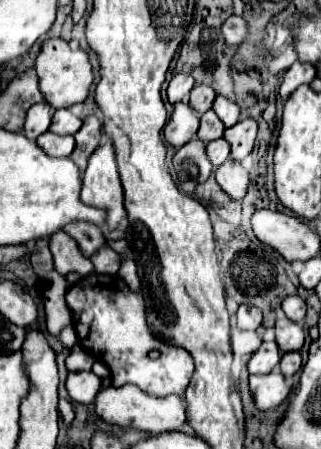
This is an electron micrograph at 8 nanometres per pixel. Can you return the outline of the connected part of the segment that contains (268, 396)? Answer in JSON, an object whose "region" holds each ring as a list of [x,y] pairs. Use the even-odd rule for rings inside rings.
{"region":[[[272,371],[266,375],[250,375],[250,391],[254,397],[254,405],[262,411],[278,407],[290,393],[280,371]]]}

